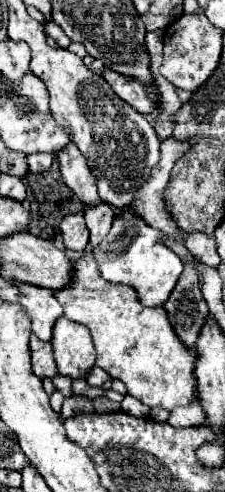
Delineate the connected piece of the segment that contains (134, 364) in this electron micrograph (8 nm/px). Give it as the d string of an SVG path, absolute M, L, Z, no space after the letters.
M91 252L73 260L73 282L67 288L57 290L55 296L65 310L65 318L85 324L91 330L97 350L95 364L111 378L119 378L131 396L149 408L161 406L165 410L191 406L197 400L193 370L195 354L177 340L165 308L145 308L137 302L137 294L133 294L131 286L113 286L113 282L105 282L101 274L97 274Z

